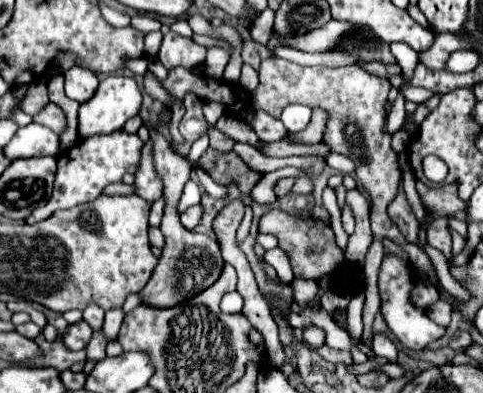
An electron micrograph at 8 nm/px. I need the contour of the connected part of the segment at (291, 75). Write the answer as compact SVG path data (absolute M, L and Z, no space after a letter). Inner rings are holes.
M269 57L261 63L259 69L259 87L251 93L251 103L255 109L269 113L271 117L279 118L285 105L289 103L308 104L310 108L323 107L329 111L329 121L325 129L323 141L337 153L351 157L357 165L357 179L363 185L367 197L371 199L371 229L373 229L373 243L367 251L363 273L365 273L365 307L363 307L363 341L373 343L373 319L379 313L379 291L377 291L377 273L383 259L383 239L385 236L400 236L400 246L408 254L408 260L422 270L427 279L437 285L438 279L428 255L419 247L407 243L399 227L389 219L387 205L397 197L401 171L397 163L397 153L391 147L391 135L385 131L387 113L381 107L387 101L387 93L391 83L377 75L365 73L357 65L349 67L301 67L297 63Z

